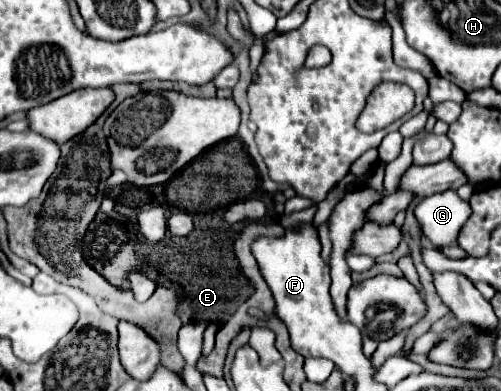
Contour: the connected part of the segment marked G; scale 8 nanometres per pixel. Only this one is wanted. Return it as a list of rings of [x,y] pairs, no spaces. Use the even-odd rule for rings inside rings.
[[[455,191],[425,197],[415,209],[415,217],[419,219],[423,233],[437,247],[457,243],[457,235],[469,215],[469,203],[463,201]]]

